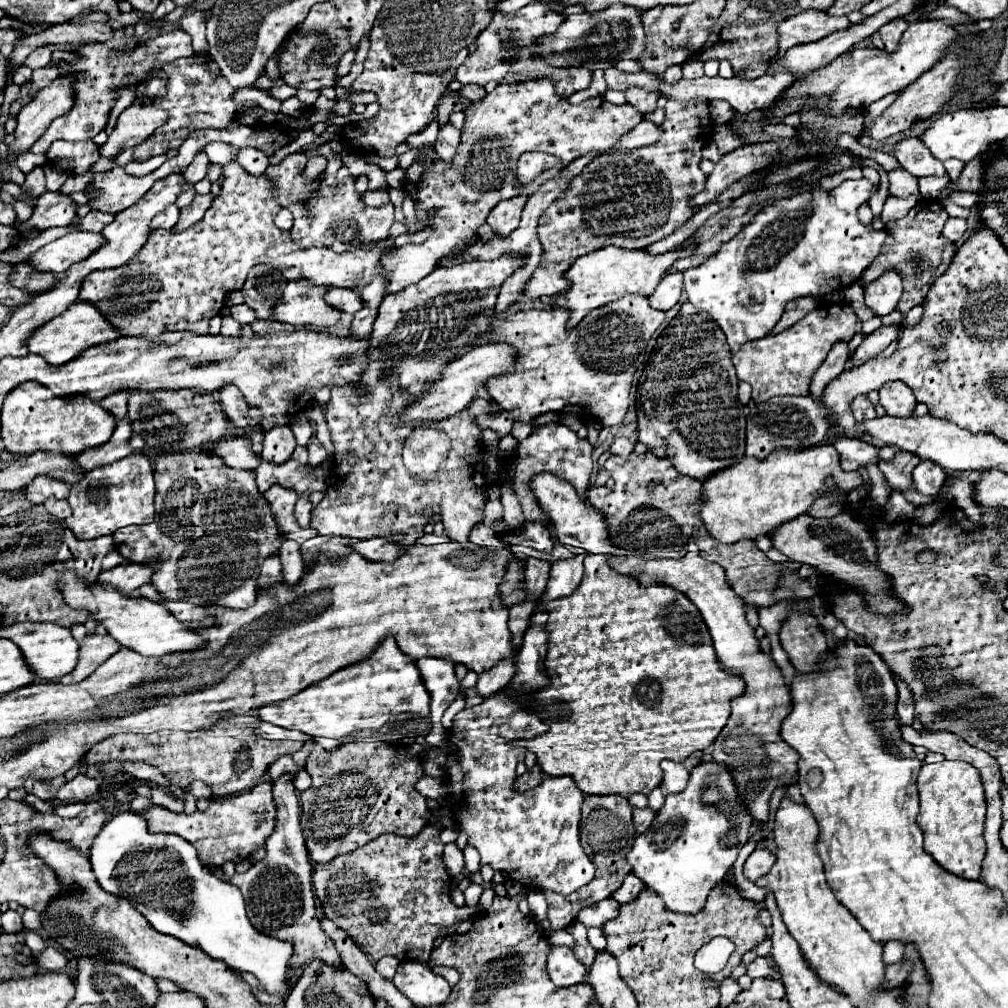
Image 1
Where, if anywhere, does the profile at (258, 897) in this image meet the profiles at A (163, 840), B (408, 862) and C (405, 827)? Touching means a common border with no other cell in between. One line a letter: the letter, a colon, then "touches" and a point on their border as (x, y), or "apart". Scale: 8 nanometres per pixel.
A: touches (261, 930)
B: touches (312, 885)
C: touches (302, 831)

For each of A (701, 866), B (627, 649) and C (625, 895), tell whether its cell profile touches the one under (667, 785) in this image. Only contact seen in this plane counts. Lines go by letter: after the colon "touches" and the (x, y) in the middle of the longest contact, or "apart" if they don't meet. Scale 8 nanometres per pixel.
A: touches (687, 782)
B: touches (673, 761)
C: apart

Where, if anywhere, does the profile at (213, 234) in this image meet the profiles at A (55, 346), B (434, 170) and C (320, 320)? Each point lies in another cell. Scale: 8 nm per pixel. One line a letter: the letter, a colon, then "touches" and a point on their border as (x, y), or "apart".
A: touches (102, 315)
B: touches (382, 268)
C: touches (310, 282)

